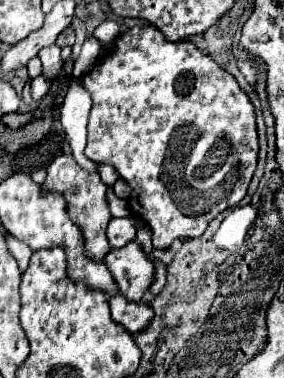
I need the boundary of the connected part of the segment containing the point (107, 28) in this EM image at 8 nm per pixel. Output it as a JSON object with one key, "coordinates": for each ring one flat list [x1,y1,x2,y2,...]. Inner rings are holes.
{"coordinates":[[105,20,95,28,95,38,101,44,109,44,111,40,115,40,119,36,119,24,115,20]]}

